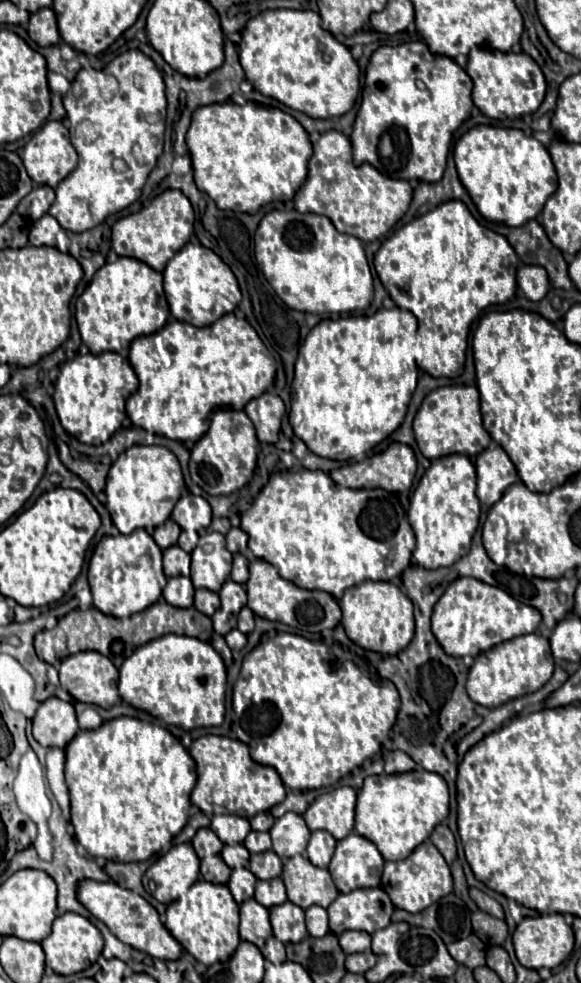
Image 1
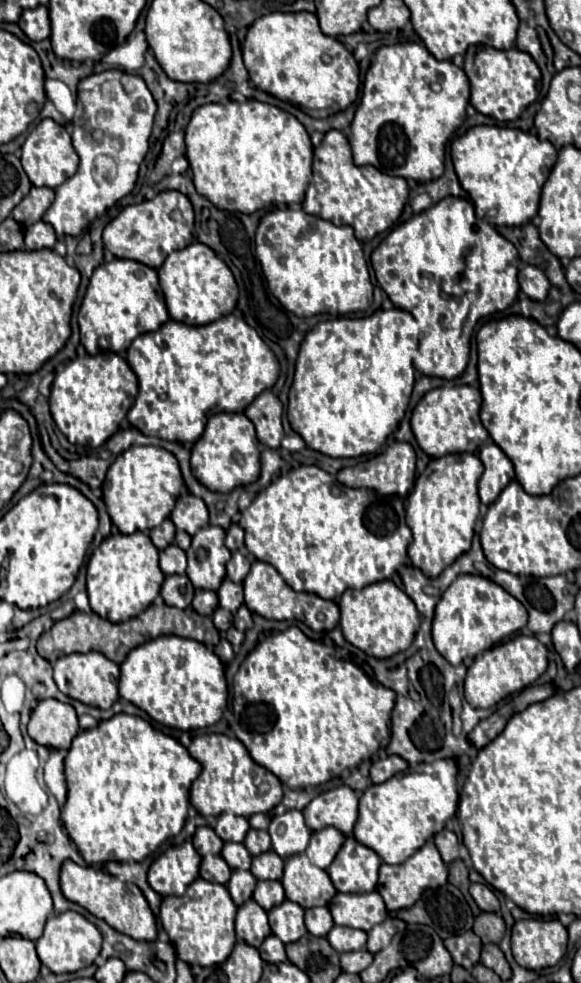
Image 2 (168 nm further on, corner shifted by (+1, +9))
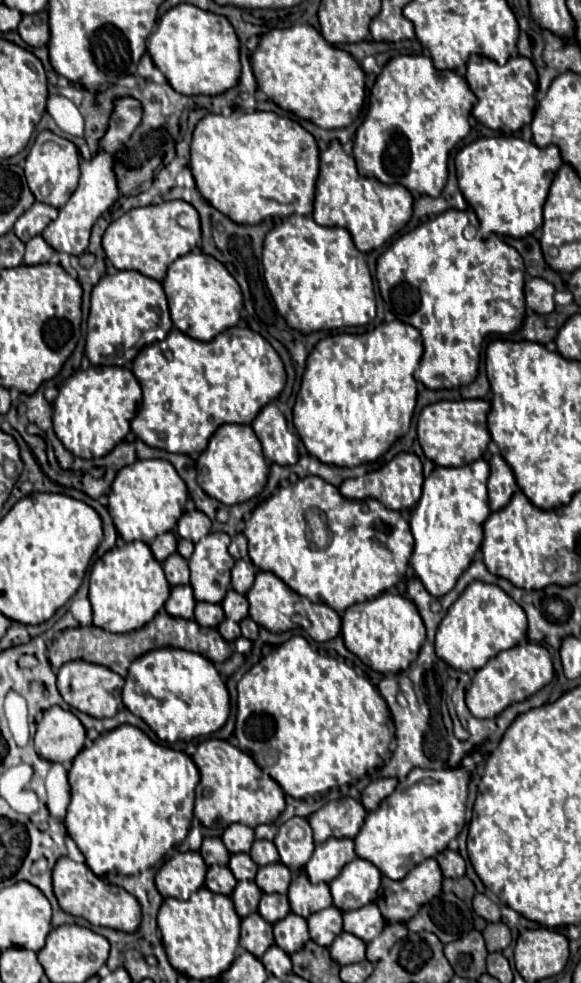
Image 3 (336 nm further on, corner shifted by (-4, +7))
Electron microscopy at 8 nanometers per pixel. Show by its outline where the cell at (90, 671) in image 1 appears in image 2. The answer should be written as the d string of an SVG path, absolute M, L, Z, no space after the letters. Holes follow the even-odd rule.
M89 652L89 654L69 654L63 656L55 662L53 666L55 674L53 680L57 684L57 688L67 694L73 700L79 700L87 706L93 708L101 708L107 710L113 706L113 702L119 698L117 694L117 684L119 684L119 666L111 660L107 660L103 654L99 652Z

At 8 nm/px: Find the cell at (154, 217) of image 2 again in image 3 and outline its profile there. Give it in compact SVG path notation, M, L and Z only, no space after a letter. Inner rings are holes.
M170 200L154 206L134 208L114 220L102 238L102 248L108 260L118 270L138 270L154 280L166 276L168 266L194 250L200 240L200 218L196 208L186 200Z

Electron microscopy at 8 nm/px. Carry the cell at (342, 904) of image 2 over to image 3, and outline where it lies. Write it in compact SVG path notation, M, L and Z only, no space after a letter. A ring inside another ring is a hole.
M374 902L366 904L362 908L356 908L356 910L342 912L342 918L344 918L344 930L362 938L364 942L374 940L386 926L386 922L380 916L380 910L376 908Z

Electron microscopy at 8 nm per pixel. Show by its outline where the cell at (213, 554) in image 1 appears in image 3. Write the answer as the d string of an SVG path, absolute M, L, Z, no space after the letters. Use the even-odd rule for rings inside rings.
M210 532L200 540L190 556L190 586L196 600L218 604L230 588L230 570L234 558L228 554L230 536L226 532Z

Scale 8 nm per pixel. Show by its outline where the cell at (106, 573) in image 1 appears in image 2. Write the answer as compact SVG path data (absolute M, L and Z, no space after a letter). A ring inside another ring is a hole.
M143 532L105 538L87 564L87 596L91 610L117 624L139 616L157 598L165 574L159 570L159 550Z

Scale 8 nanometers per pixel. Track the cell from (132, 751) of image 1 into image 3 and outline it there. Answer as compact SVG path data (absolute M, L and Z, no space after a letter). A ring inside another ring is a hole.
M132 724L104 732L90 748L80 750L68 778L72 802L64 826L96 876L152 868L190 830L194 788L200 782L196 764L188 754L156 744Z

